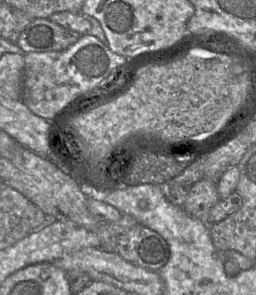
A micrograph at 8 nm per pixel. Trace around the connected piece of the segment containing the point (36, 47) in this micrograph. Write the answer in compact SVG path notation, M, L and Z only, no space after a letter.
M33 19L20 34L16 45L24 53L63 51L81 37L49 19Z

